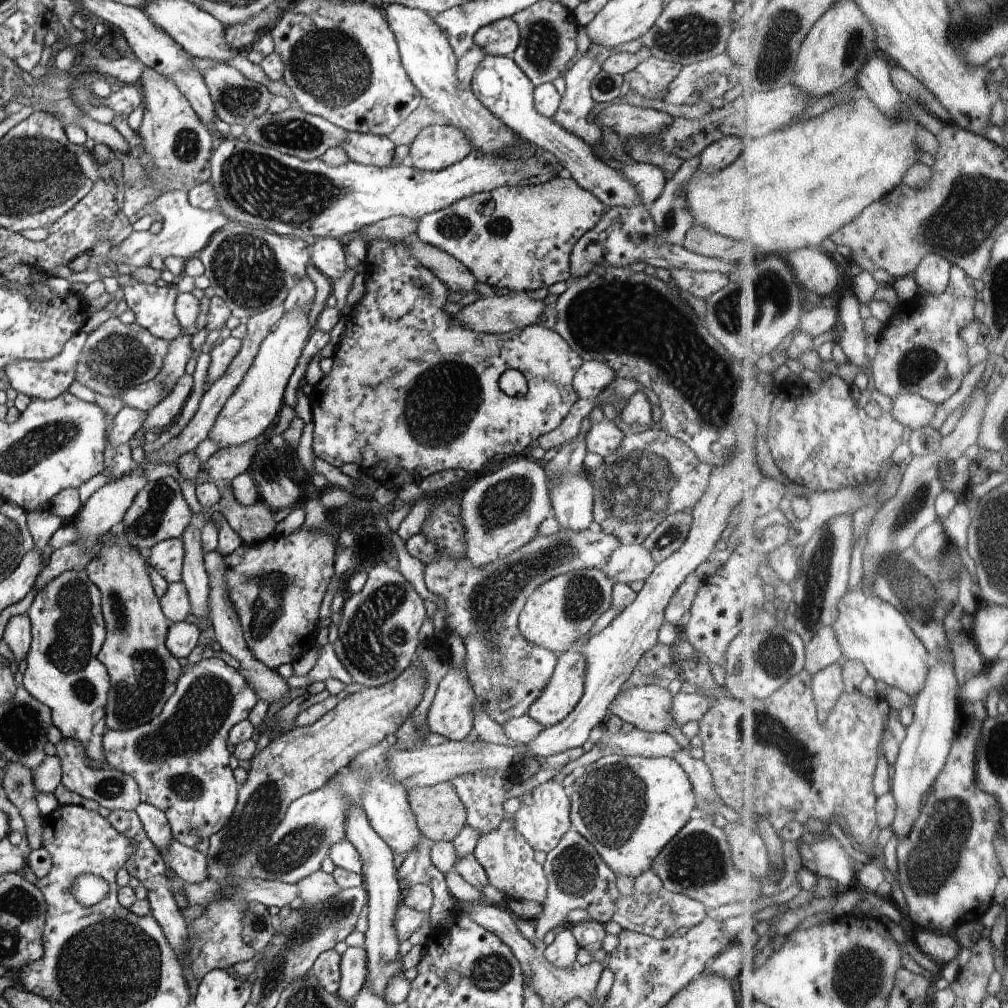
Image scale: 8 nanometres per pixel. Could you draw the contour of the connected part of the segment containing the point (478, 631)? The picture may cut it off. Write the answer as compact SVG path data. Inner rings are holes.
M590 526L581 531L560 529L548 536L535 536L507 557L496 559L483 567L475 567L467 556L463 559L453 559L438 550L434 560L425 565L425 584L428 590L444 600L445 629L448 632L462 631L461 641L467 652L464 670L469 676L475 696L497 723L503 725L514 717L525 715L531 704L543 693L557 663L553 652L528 642L520 632L519 614L528 597L541 584L555 576L578 569L597 568L606 571L609 556L620 545L621 542L616 536L609 535L600 527Z

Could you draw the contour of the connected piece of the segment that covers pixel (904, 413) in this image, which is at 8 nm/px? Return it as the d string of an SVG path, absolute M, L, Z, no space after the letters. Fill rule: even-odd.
M912 393L895 400L893 412L904 424L914 430L920 430L934 424L938 410L940 403L920 393Z

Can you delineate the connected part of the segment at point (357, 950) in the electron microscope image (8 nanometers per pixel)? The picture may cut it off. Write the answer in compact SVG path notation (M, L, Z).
M365 945L348 947L341 954L341 979L336 992L343 1001L351 1003L367 978L367 950Z

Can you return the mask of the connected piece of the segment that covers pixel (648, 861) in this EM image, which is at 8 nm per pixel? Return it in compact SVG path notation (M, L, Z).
M604 754L603 757L596 760L581 770L580 776L577 775L570 789L571 799L571 824L592 846L598 851L602 860L611 868L612 876L632 876L638 878L646 869L651 868L652 861L658 856L658 853L672 840L673 836L691 819L690 812L695 806L695 792L693 791L687 772L670 757L631 757L626 755Z

